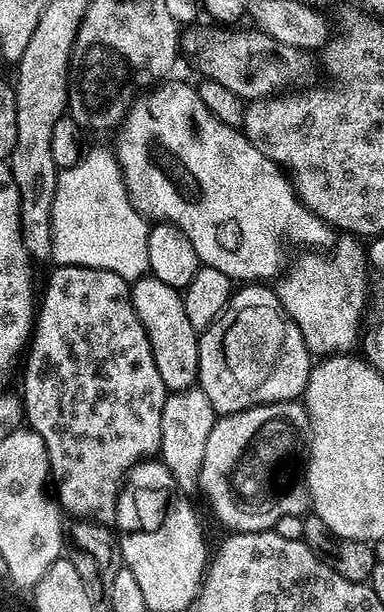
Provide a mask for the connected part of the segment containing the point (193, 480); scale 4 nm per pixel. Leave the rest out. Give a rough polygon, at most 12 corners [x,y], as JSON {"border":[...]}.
{"border":[[200,386],[166,395],[159,459],[186,494],[201,487],[218,418]]}

